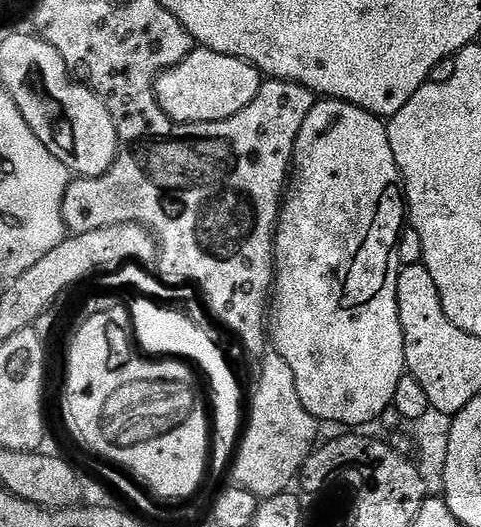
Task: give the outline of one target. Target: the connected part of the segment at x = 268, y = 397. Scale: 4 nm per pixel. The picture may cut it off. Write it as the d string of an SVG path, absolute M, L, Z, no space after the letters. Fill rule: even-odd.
M268 353L262 356L259 367L259 380L255 383L255 392L249 395L249 415L251 420L246 420L245 430L242 432L243 444L239 447L239 456L235 459L235 479L238 486L244 487L262 501L271 499L275 495L282 495L288 490L291 482L296 482L297 476L303 470L303 462L316 446L315 434L318 433L320 424L301 405L301 397L297 397L297 381L293 381L293 369L285 365L279 355Z

